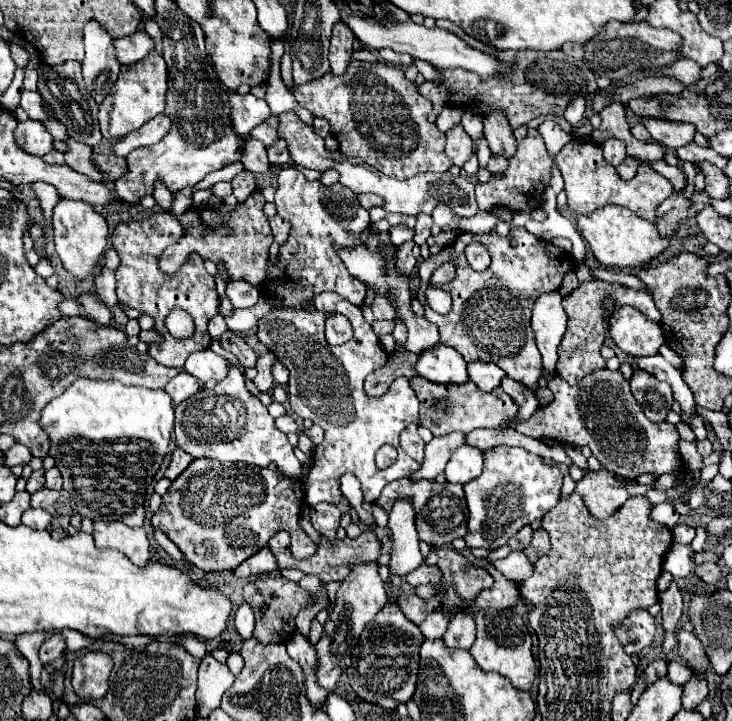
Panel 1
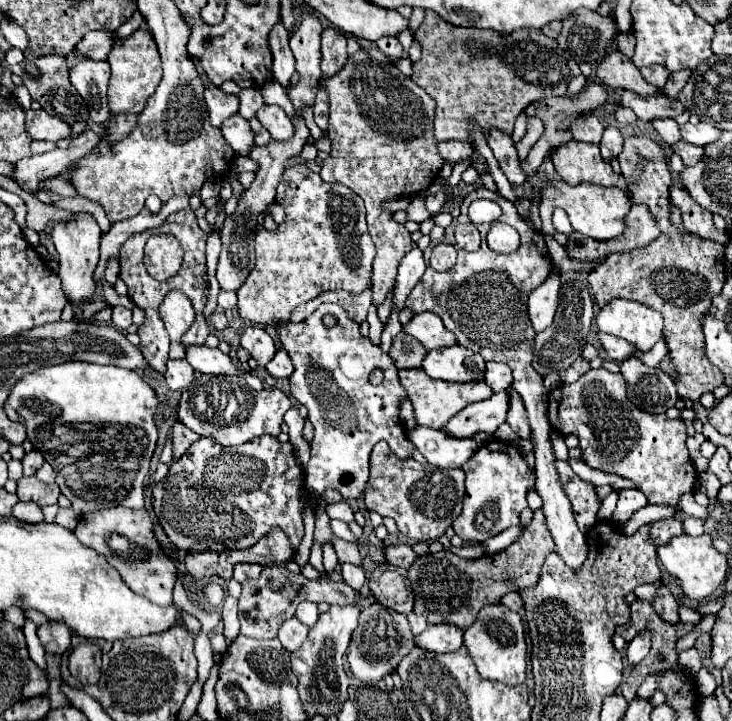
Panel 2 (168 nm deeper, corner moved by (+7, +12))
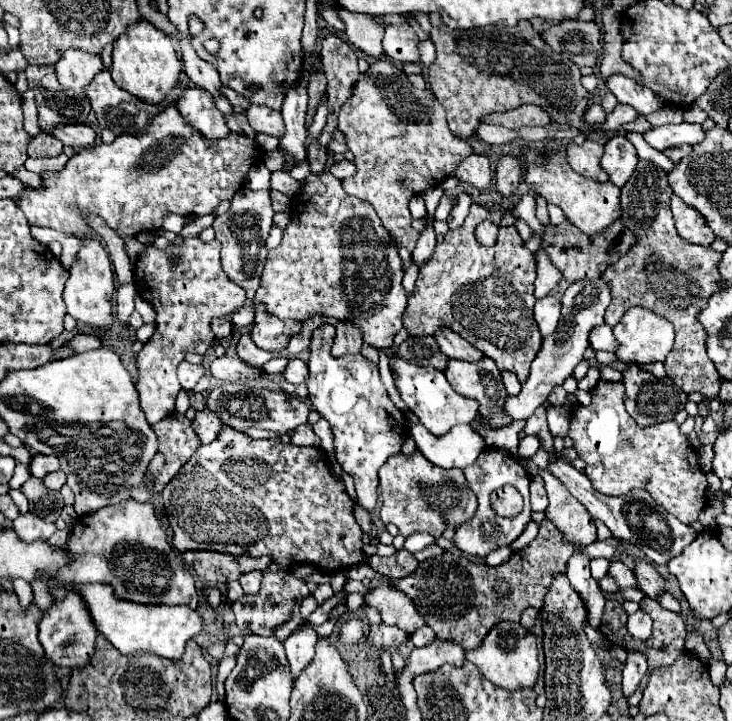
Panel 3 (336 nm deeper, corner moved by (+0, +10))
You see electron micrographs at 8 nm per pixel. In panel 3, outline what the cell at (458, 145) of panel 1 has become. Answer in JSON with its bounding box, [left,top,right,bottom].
[456,154,492,190]

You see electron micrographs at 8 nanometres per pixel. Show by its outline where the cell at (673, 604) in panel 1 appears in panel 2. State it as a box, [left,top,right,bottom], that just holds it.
[627,630,651,664]

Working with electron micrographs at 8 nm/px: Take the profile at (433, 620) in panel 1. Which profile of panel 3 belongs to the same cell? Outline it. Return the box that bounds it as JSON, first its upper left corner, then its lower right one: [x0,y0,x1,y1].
[410,626,436,648]

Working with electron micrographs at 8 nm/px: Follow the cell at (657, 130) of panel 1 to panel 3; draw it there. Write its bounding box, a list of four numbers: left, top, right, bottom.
[606,74,664,116]

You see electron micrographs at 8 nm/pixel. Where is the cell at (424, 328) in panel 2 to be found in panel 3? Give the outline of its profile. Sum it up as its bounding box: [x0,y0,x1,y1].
[434,328,486,362]

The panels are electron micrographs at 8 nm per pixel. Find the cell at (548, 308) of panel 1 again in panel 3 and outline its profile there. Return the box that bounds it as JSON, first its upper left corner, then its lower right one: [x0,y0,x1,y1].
[534,296,560,338]

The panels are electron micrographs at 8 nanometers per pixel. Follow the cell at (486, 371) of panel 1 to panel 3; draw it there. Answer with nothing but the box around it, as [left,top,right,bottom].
[502,372,522,396]

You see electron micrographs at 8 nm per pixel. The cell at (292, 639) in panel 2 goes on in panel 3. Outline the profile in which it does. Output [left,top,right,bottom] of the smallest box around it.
[284,628,318,680]

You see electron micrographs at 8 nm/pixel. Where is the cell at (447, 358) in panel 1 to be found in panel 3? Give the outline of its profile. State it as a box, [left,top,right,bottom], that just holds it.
[446,358,514,430]

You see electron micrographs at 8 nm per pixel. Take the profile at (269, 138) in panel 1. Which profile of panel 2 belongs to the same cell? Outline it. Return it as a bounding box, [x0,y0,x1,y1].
[239,88,263,120]

